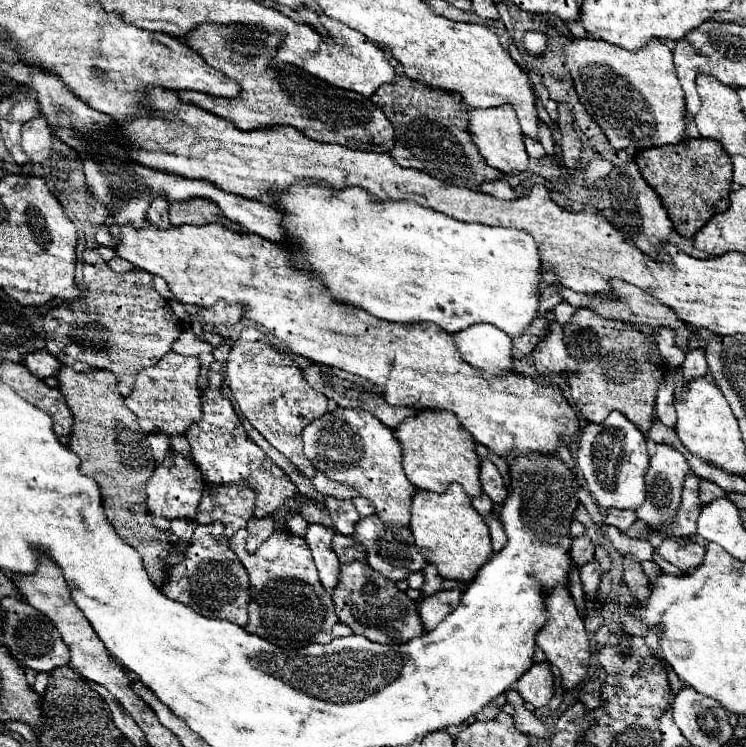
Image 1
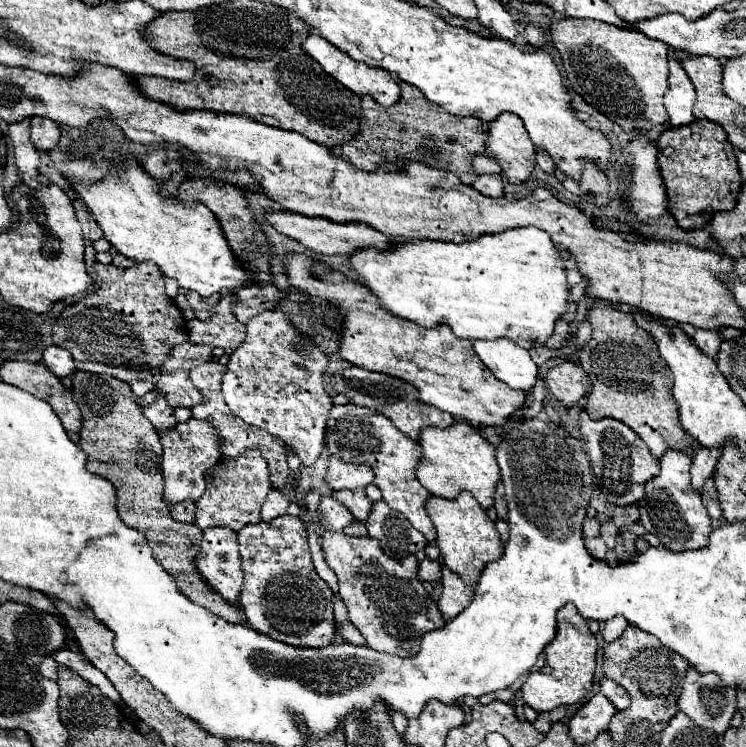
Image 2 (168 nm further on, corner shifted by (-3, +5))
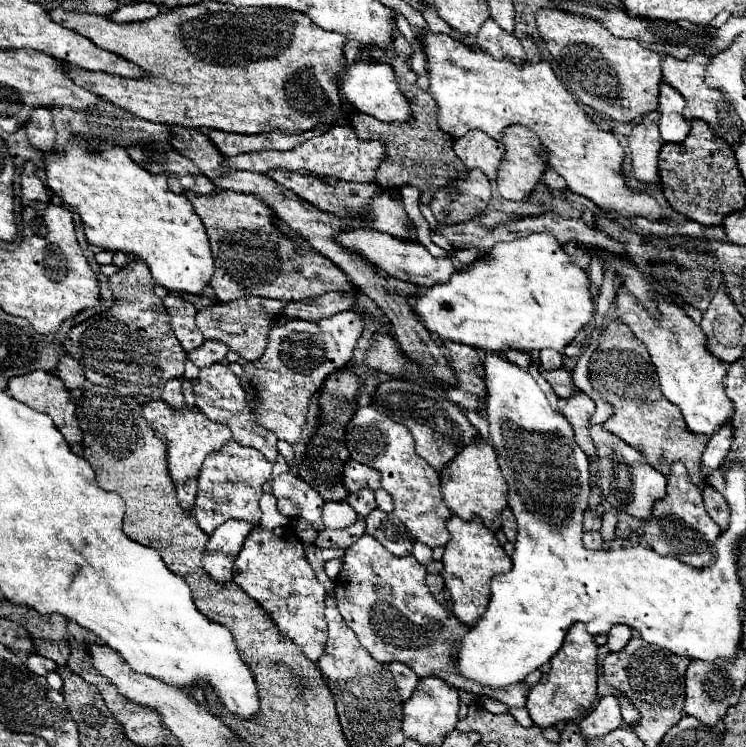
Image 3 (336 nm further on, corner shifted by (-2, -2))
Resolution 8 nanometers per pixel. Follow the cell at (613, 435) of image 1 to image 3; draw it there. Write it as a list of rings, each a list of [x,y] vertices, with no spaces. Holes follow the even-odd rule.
[[[600,425],[590,427],[590,435],[598,449],[598,483],[604,499],[616,511],[624,511],[638,519],[648,519],[654,501],[658,501],[666,493],[666,477],[652,465],[648,465],[638,449],[630,447],[620,437],[604,431]]]

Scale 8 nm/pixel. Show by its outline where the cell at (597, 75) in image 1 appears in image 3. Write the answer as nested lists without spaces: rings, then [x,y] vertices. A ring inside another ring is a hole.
[[[564,11],[536,13],[536,25],[548,51],[560,67],[560,81],[580,103],[620,123],[642,121],[658,109],[658,87],[662,83],[662,57],[640,47],[634,39],[618,39],[600,23]]]

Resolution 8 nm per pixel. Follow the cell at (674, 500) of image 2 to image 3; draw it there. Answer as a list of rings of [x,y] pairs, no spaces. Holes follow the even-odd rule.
[[[672,463],[672,471],[666,477],[666,497],[658,499],[652,507],[652,515],[644,521],[644,541],[660,555],[676,557],[692,567],[706,567],[712,565],[716,557],[714,541],[720,535],[720,527],[710,519],[702,505],[700,489],[690,481],[686,467],[682,463]]]

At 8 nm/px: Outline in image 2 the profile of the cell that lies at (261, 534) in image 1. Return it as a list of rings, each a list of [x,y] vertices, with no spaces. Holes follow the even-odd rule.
[[[271,490],[267,494],[267,500],[263,504],[263,510],[261,510],[261,518],[263,520],[273,520],[275,516],[283,516],[287,512],[287,506],[291,504],[291,500],[287,498],[287,494],[283,492],[277,492],[277,490]]]

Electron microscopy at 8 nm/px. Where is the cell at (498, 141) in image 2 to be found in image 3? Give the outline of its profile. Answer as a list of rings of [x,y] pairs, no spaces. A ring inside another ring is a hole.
[[[510,125],[504,131],[502,143],[504,143],[506,151],[504,151],[504,159],[502,159],[500,169],[498,169],[498,179],[496,179],[498,191],[508,201],[522,201],[536,187],[536,183],[542,177],[544,167],[546,167],[546,163],[536,155],[540,149],[540,141],[536,141],[536,135],[530,133],[528,129],[520,127],[520,125]]]

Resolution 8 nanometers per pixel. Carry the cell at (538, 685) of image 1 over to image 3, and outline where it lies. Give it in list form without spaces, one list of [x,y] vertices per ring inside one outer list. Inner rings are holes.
[[[574,623],[566,633],[564,645],[550,659],[548,680],[538,683],[528,693],[526,708],[534,725],[550,727],[558,721],[578,719],[584,711],[588,711],[596,699],[596,643],[594,637],[584,629],[582,623]]]

